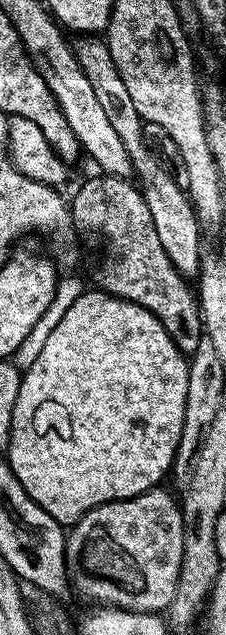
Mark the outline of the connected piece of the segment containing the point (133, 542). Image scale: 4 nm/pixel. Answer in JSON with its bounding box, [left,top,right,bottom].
[66,486,184,614]

